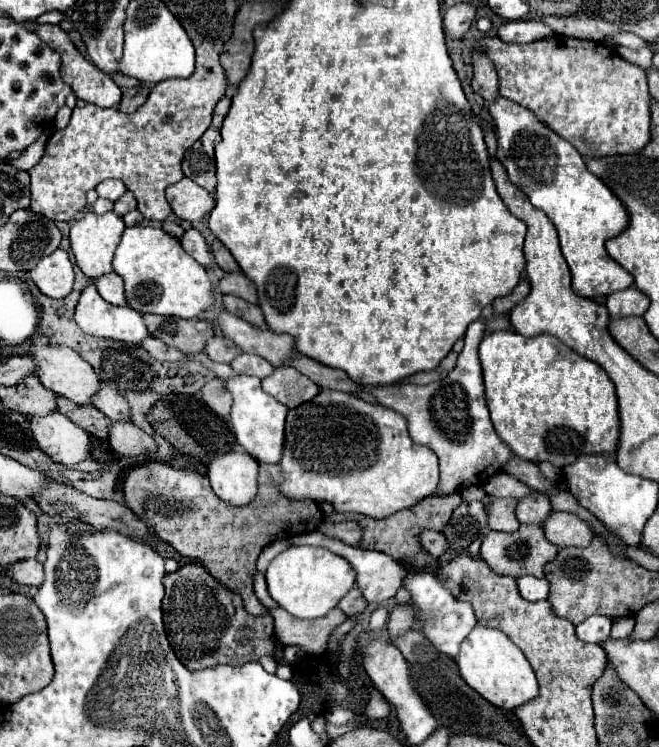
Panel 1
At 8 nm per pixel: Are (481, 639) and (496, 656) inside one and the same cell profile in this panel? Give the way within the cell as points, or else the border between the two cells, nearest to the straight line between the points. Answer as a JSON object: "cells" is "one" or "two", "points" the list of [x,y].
{"cells":"one","points":[[491,644]]}

